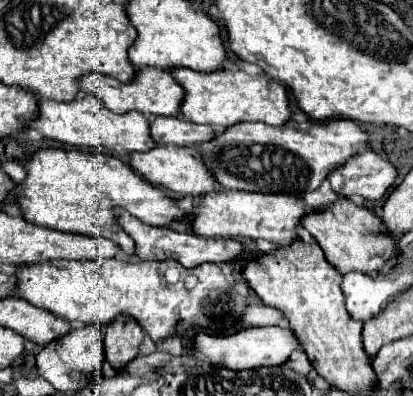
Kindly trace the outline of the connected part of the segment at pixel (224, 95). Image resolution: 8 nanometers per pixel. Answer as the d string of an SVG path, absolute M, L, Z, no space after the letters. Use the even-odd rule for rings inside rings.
M175 68L169 72L187 92L181 104L181 114L195 124L227 128L239 122L265 122L271 126L283 126L291 120L287 88L269 76L251 76L243 70L217 70L205 74L189 68Z

